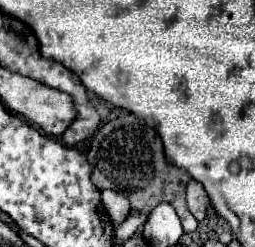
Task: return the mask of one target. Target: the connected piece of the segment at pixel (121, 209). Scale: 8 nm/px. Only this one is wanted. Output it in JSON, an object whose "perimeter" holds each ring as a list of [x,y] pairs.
{"perimeter":[[[102,190],[102,204],[104,204],[106,212],[110,214],[114,226],[122,224],[124,218],[130,214],[128,198],[124,198],[124,194],[120,194],[120,192],[114,192],[114,190]]]}

